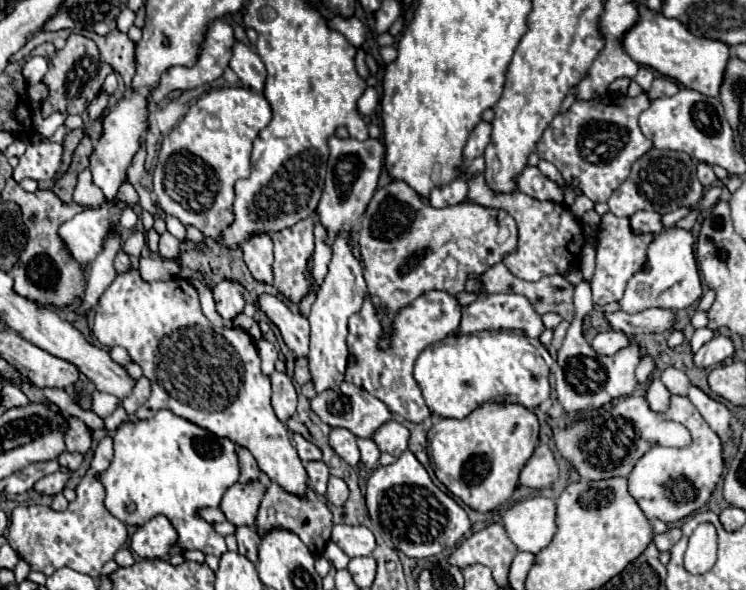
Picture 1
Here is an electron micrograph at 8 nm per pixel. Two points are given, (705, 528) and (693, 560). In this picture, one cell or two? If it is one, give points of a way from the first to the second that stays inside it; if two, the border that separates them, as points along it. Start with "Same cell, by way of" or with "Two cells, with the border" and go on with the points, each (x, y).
Same cell, by way of (697, 544)

